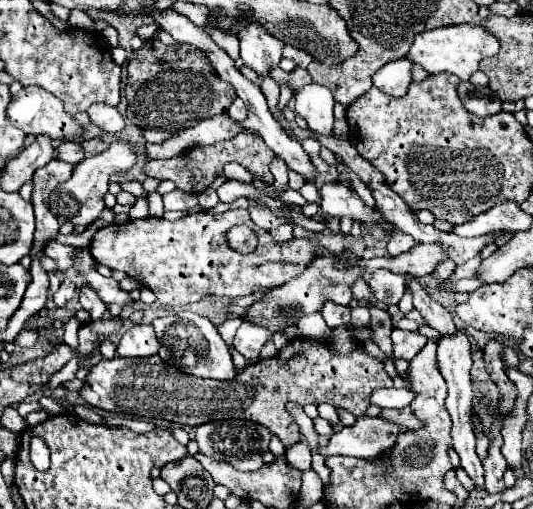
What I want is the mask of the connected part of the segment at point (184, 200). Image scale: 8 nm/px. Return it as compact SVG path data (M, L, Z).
M175 189L173 193L163 195L163 203L167 211L185 211L197 205L197 195L193 193L183 193L181 189Z

